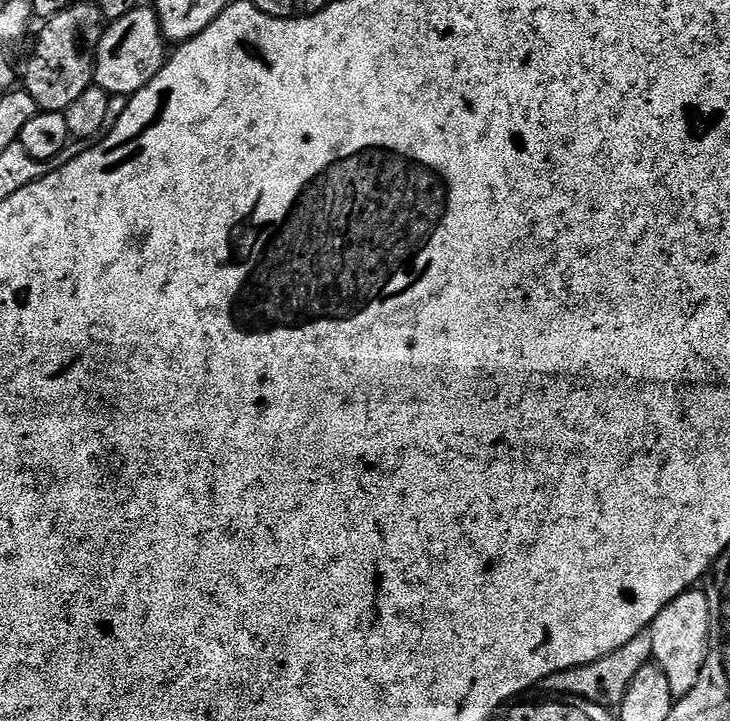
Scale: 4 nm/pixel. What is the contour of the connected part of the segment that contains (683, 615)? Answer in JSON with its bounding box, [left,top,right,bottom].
[650,590,714,698]

